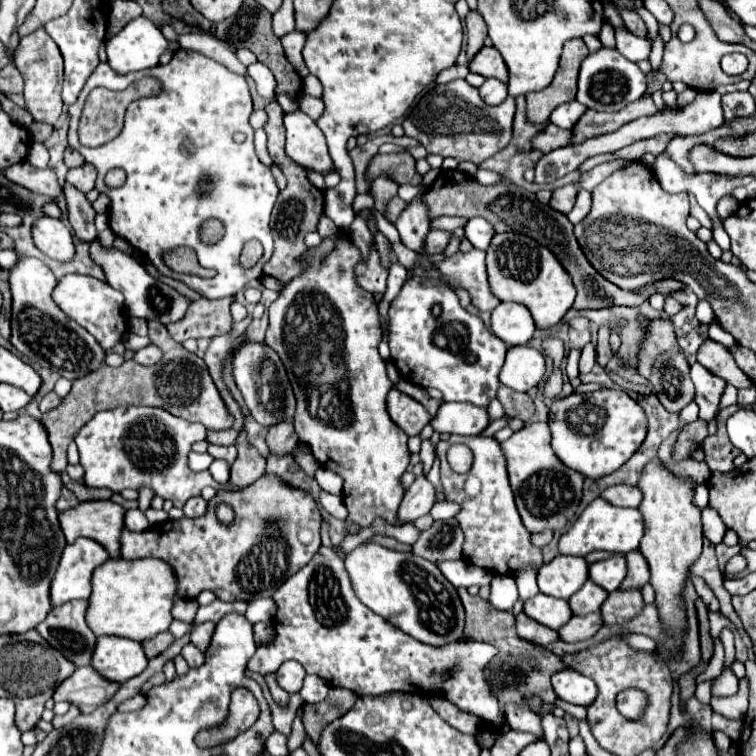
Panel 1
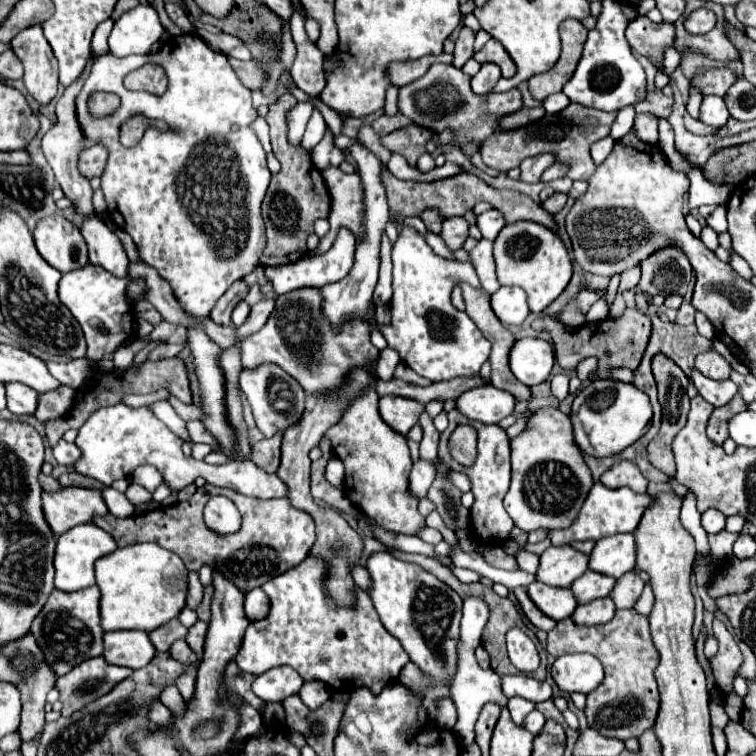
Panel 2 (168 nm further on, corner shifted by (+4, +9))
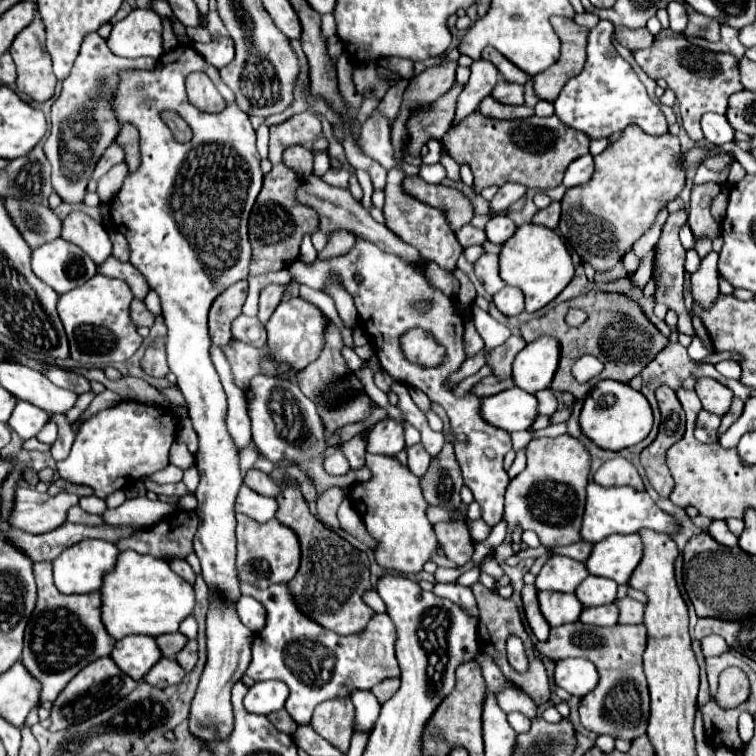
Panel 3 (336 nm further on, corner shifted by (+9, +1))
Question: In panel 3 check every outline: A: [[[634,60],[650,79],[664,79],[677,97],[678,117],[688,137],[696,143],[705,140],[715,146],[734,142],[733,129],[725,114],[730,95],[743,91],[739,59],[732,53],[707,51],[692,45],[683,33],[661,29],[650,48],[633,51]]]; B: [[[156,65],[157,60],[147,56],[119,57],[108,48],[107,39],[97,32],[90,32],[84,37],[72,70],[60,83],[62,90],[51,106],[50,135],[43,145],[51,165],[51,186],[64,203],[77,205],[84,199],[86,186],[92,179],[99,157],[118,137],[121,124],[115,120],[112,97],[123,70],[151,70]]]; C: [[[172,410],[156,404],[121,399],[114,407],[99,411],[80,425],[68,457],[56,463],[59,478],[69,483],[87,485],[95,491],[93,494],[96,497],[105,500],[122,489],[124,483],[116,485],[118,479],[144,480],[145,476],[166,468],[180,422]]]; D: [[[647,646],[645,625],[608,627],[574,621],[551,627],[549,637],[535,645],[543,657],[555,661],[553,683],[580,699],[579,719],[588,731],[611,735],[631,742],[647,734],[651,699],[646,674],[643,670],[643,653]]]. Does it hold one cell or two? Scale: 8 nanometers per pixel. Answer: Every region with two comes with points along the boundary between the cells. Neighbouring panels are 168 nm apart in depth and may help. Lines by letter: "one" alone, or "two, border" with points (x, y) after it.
A: two, border (724, 115), (709, 111), (700, 119), (702, 136), (705, 139)
B: one
C: one
D: two, border (556, 662), (560, 658), (576, 656), (587, 658), (595, 667), (598, 681), (580, 699)

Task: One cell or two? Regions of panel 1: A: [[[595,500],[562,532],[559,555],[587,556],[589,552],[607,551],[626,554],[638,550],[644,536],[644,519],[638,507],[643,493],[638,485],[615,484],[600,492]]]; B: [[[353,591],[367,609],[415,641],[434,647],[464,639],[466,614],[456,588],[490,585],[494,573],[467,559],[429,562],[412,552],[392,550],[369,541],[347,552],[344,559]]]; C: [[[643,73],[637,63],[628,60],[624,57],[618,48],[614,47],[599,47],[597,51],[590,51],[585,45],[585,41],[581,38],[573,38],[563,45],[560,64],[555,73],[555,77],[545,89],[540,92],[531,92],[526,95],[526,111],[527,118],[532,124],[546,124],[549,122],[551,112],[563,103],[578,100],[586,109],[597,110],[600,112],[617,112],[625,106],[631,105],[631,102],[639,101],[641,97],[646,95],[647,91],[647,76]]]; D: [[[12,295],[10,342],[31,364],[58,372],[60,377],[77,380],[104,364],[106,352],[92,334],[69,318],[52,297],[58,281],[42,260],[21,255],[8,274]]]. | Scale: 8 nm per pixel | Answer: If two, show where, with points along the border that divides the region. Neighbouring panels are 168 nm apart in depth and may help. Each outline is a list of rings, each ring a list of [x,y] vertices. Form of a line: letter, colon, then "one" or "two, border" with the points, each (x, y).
A: two, border (601, 497), (615, 505), (637, 508)
B: two, border (436, 563), (439, 572), (455, 589)
C: two, border (590, 51), (580, 63), (575, 92), (576, 98)
D: one

